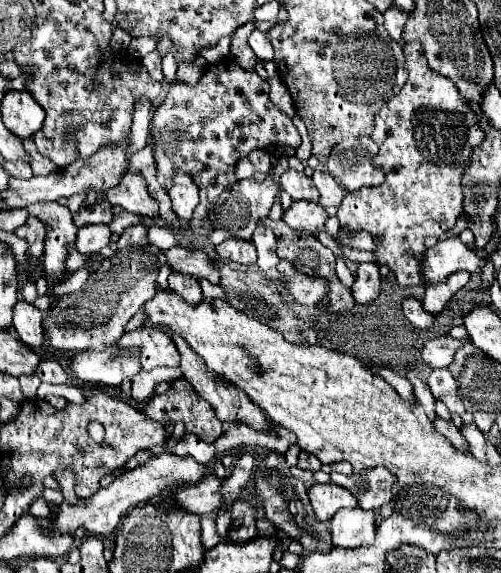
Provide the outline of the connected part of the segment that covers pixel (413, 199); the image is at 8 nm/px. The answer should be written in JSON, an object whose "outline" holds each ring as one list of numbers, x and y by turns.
{"outline":[[407,42,405,44,405,58,407,58,407,70,409,80,403,86,403,90,377,114,373,120,373,142,379,146,377,156,373,158,373,164,381,170,385,170,385,182,373,188,361,188,355,192,349,192,341,206,339,206,339,222,341,226,347,226,349,230,367,230,371,236,381,236,381,242,377,244,377,260,381,264,387,264,401,286,421,286,421,254,423,238,435,236,439,238,443,232,451,230,455,226,455,220,463,214,463,190,461,190,461,178,465,168,469,168,471,152,475,146,481,144,485,138,479,116,461,100,461,94,457,92,455,84,449,82,445,76,439,76,427,66,423,48,419,42]]}

